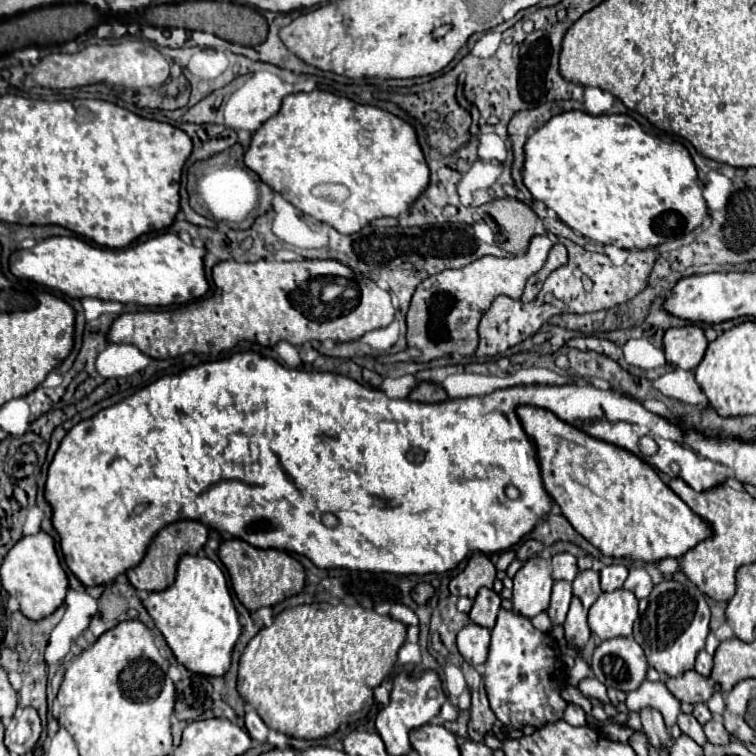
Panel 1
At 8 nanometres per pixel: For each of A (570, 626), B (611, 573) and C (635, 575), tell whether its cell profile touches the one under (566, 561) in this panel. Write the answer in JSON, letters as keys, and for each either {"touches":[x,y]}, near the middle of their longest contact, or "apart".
{"A":"apart","B":"apart","C":"apart"}

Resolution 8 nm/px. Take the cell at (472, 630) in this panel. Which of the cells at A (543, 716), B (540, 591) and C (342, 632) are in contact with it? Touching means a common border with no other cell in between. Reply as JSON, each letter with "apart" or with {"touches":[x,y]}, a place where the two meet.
{"A":{"touches":[488,648]},"B":"apart","C":"apart"}

